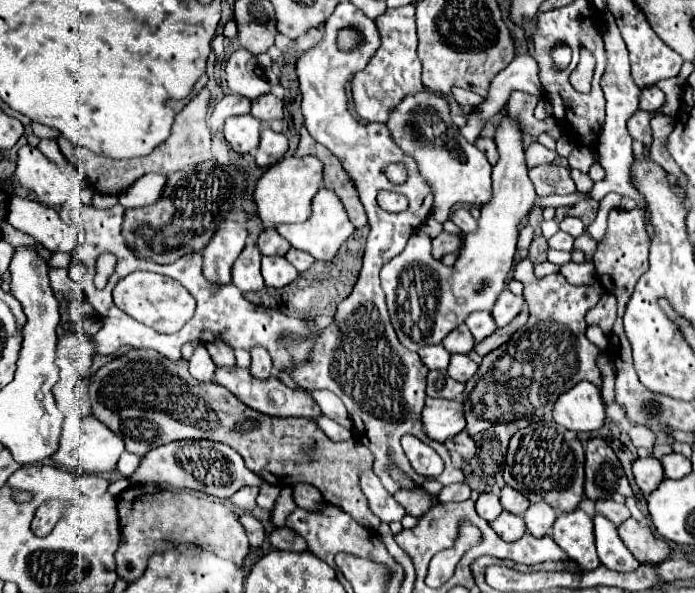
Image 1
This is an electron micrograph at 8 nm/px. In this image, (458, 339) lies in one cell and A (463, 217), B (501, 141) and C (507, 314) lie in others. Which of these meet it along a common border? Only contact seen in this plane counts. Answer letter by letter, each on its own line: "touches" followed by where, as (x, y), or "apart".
A: apart
B: touches (451, 331)
C: apart

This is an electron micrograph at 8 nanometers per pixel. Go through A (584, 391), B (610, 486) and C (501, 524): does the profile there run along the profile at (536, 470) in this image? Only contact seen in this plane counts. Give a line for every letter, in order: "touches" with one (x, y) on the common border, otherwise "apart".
A: touches (563, 426)
B: touches (584, 470)
C: apart

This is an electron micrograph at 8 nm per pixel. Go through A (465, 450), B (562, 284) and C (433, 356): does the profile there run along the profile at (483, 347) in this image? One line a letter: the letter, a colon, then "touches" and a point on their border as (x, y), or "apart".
A: apart
B: touches (512, 335)
C: apart

